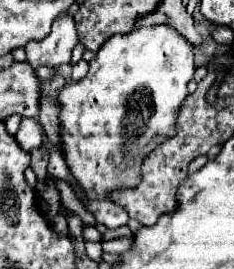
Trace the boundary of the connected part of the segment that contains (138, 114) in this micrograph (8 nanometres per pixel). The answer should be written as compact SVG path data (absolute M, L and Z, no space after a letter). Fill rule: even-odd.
M171 25L137 27L131 33L109 37L95 59L89 63L87 77L65 85L59 91L61 103L61 139L65 151L65 163L75 179L87 193L85 207L95 215L107 229L127 225L129 215L123 207L111 203L107 193L113 189L135 187L139 183L139 167L149 151L155 149L163 139L175 133L175 115L187 97L187 83L195 73L195 47L171 29Z

